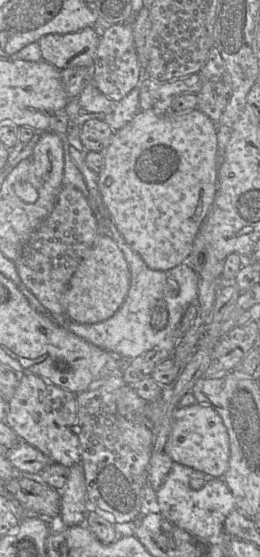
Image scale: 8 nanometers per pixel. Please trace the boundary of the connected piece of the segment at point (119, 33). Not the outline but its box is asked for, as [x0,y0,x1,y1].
[93,23,143,103]

